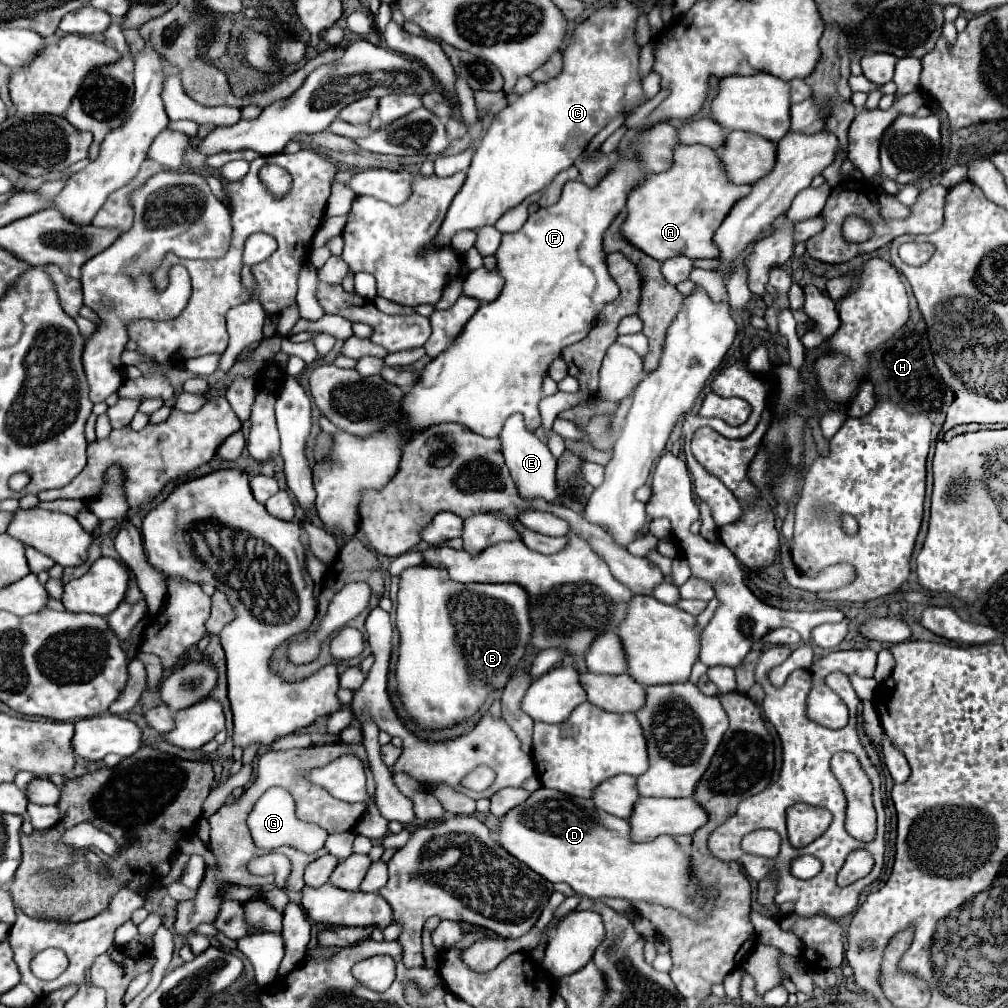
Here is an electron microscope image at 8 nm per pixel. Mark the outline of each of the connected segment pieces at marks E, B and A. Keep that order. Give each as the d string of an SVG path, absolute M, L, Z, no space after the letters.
M514 414L506 420L502 432L500 432L500 442L502 442L502 454L506 460L506 466L512 474L512 480L518 486L518 492L524 498L534 498L540 496L544 500L556 500L556 458L548 450L546 442L540 440L534 432L530 432L524 424L524 418Z
M420 564L406 568L400 574L400 590L398 590L398 604L396 604L396 628L400 632L400 646L398 646L398 662L396 662L396 692L404 706L408 718L412 718L422 730L446 730L460 722L470 720L478 708L486 702L490 692L502 690L510 680L514 668L526 654L526 646L530 640L530 600L526 600L526 590L520 584L456 584L448 578L446 570L440 566Z
M706 146L674 148L674 162L670 170L662 174L648 174L638 186L628 192L626 210L628 216L620 228L622 238L636 244L658 262L672 256L688 258L716 258L718 250L712 244L712 236L730 212L732 204L746 196L750 186L736 186L726 180L720 158Z

